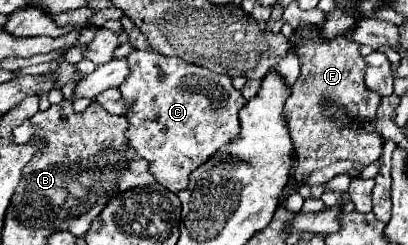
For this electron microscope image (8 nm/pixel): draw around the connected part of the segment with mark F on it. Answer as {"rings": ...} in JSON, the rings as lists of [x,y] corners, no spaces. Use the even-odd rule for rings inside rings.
{"rings":[[[299,24],[295,28],[295,36],[297,36],[297,52],[303,60],[303,72],[301,72],[301,78],[297,80],[297,84],[293,86],[291,90],[291,96],[287,98],[285,102],[285,122],[287,122],[287,128],[289,128],[289,136],[291,136],[291,142],[295,146],[295,180],[299,184],[305,184],[305,178],[309,174],[313,174],[315,170],[321,170],[337,160],[355,160],[363,166],[371,164],[373,160],[377,160],[381,156],[381,148],[383,148],[383,140],[379,140],[377,134],[367,134],[367,132],[361,132],[361,122],[374,120],[376,116],[377,106],[381,102],[381,96],[377,96],[375,92],[371,92],[365,85],[365,70],[367,70],[367,62],[363,60],[361,52],[359,52],[359,44],[357,42],[351,42],[343,36],[337,36],[337,38],[331,38],[331,40],[325,40],[325,38],[319,38],[319,32],[315,30],[313,24]],[[327,100],[333,100],[333,104],[337,104],[341,110],[345,110],[351,118],[359,120],[359,127],[354,126],[341,126],[341,124],[335,124],[331,120],[331,114],[333,110],[327,110],[323,112],[323,104]]]}

